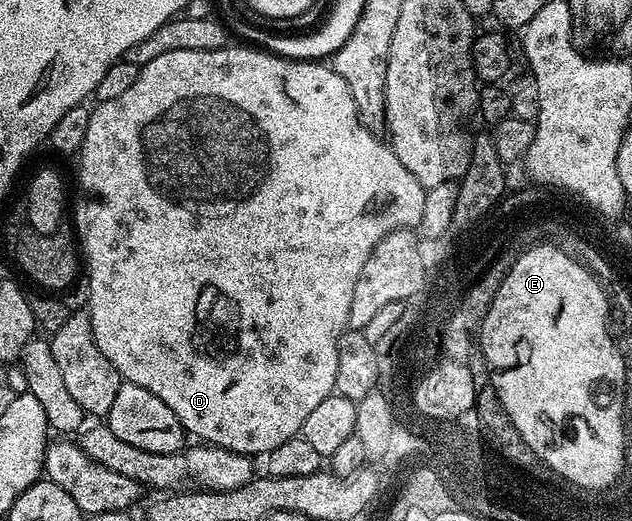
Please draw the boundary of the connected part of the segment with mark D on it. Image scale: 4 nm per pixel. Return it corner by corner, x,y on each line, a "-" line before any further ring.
226,46
219,50
171,50
171,54
159,54
159,58
151,58
151,62
140,65
137,81
132,84
125,93
119,94
114,100
102,100
89,113
87,122
87,135
83,138
83,146
79,153
81,159
81,184
97,196
89,204
85,212
85,221
81,224
81,236
85,239
83,244
83,268
89,271
89,305
87,311
91,318
91,330
95,334
95,342
99,350
103,350
103,358
115,366
115,370
121,375
126,384
143,386
143,390
151,390
159,402
163,402
179,418
179,422
185,427
190,437
206,444
213,444
216,448
226,448
237,452
240,456
255,457
260,452
275,450
283,442
287,442
292,436
301,435
303,422
315,411
315,406
323,402
323,398
334,395
335,392
335,366
337,365
337,343
342,334
349,328
349,311
351,310
351,294
355,294
355,282
359,282
359,273
367,258
371,258
371,250
387,238
387,234
397,232
401,228
416,229
423,218
423,202
425,201
426,188
421,185
395,158
392,148
384,139
379,140
374,131
361,123
361,115
355,106
355,98
351,98
351,86
335,74
335,70
325,62
311,60
289,60
282,56
272,54
268,50
262,50
257,46
241,46
245,48
232,48

